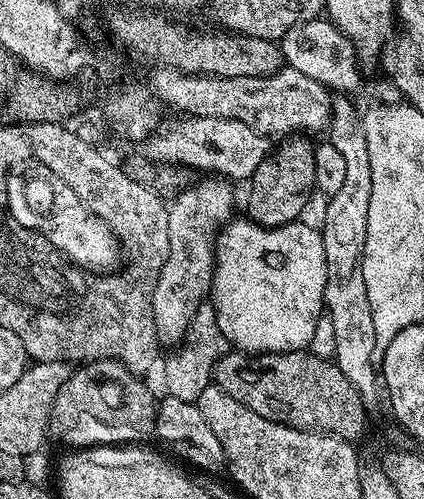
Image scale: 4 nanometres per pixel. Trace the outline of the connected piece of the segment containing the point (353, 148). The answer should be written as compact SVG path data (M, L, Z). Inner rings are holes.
M345 95L334 96L333 114L329 120L327 140L343 154L345 160L345 174L343 188L335 191L328 198L325 205L325 222L319 225L319 232L323 239L323 251L327 259L327 287L325 288L325 309L333 324L333 338L335 347L333 357L339 371L351 379L351 387L359 391L366 406L373 407L379 393L379 369L375 364L375 354L378 352L375 323L373 322L373 308L367 299L367 283L363 275L361 260L363 259L363 243L367 243L367 202L371 199L371 159L367 156L367 137L363 135L363 127L359 116L359 109L352 105L350 98Z

